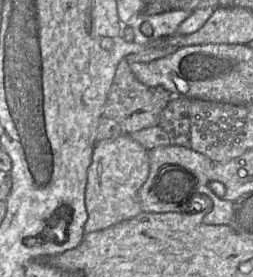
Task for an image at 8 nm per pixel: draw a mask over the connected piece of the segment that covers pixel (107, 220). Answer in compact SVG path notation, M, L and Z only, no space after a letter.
M127 133L113 140L97 141L92 161L87 172L85 205L88 219L84 226L85 234L107 229L120 222L130 220L142 212L139 191L149 174L149 151L131 138Z

